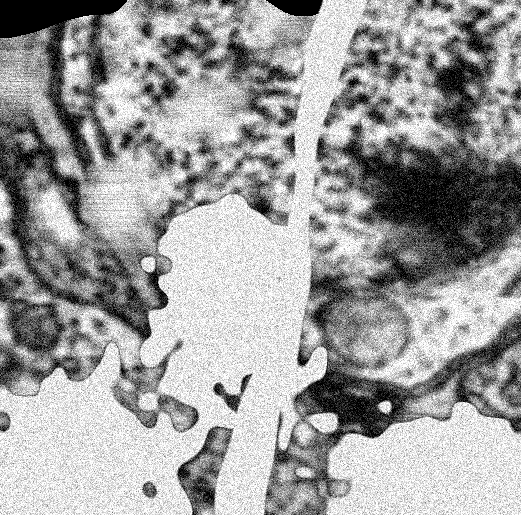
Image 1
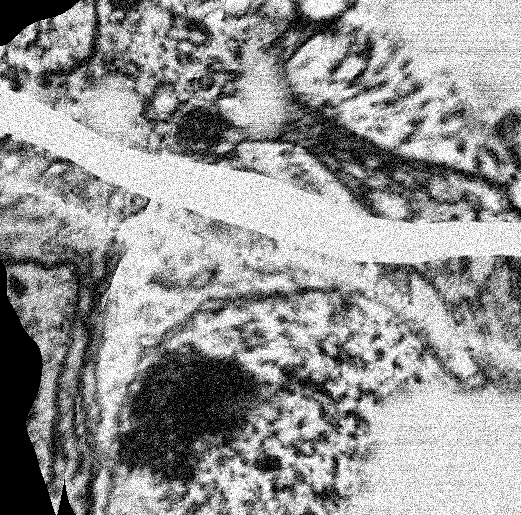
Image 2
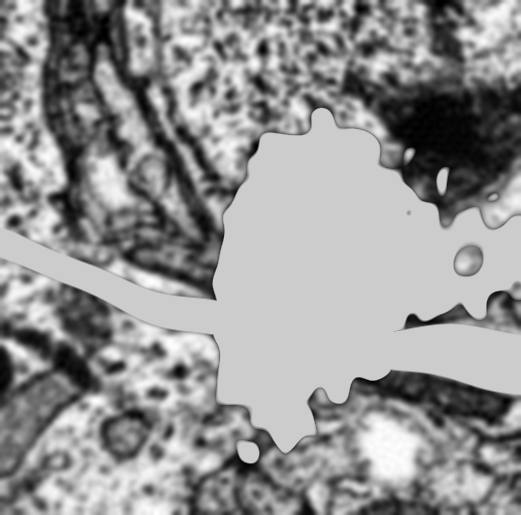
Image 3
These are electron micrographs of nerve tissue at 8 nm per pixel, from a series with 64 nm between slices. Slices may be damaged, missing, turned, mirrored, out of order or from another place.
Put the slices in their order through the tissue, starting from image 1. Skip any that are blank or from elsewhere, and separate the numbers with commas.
1, 3, 2

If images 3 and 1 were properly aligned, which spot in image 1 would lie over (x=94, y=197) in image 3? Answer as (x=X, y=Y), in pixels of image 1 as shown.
(x=41, y=229)

